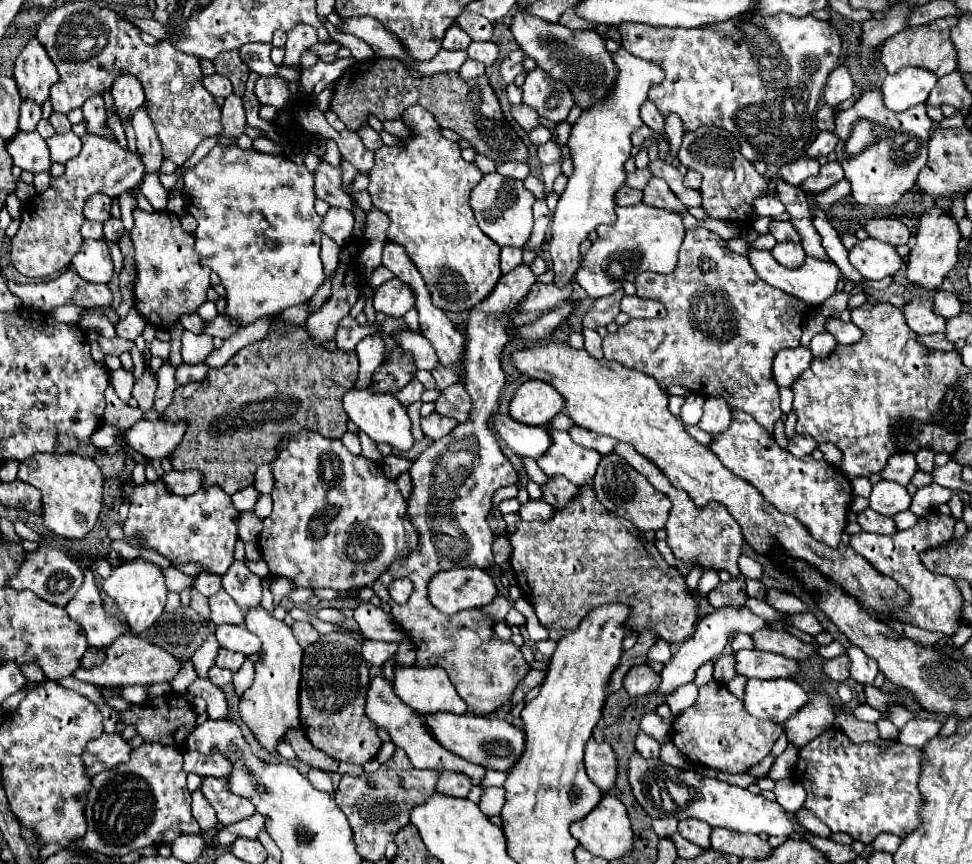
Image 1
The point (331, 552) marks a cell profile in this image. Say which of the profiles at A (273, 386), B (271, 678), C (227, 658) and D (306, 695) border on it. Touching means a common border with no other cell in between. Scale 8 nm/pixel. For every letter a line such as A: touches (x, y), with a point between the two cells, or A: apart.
A: touches (307, 430)
B: apart
C: apart
D: apart

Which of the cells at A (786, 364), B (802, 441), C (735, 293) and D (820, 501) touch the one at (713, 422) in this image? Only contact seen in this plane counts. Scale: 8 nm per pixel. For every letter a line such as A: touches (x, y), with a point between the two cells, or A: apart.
A: apart
B: apart
C: touches (720, 396)
D: touches (728, 424)

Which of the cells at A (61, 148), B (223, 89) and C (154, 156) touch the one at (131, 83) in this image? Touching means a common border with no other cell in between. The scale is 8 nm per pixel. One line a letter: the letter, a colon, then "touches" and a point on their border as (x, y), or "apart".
A: apart
B: apart
C: touches (136, 108)

